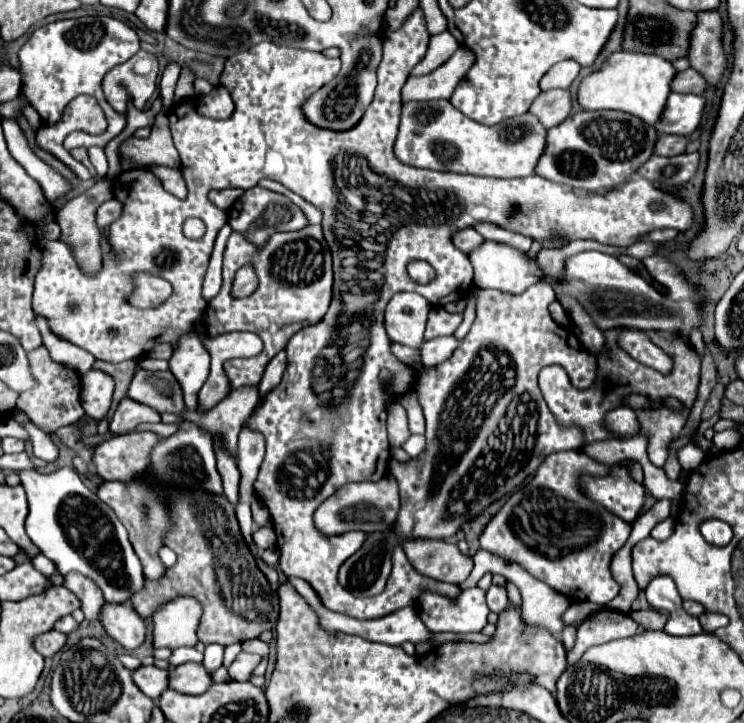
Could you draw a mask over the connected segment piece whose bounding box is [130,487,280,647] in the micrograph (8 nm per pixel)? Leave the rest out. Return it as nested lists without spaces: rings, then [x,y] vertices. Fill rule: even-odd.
[[[170,487],[170,491],[162,489],[162,493],[166,495],[166,507],[170,511],[170,521],[174,523],[174,527],[162,537],[162,543],[170,547],[178,559],[160,579],[146,579],[146,587],[130,599],[134,609],[146,619],[158,605],[166,603],[166,599],[180,595],[196,597],[204,607],[198,627],[198,637],[204,645],[218,643],[226,647],[258,639],[260,633],[272,631],[280,613],[278,593],[274,589],[272,595],[272,585],[256,567],[256,559],[238,527],[234,505],[224,495],[210,495],[202,489],[178,491],[178,487]]]

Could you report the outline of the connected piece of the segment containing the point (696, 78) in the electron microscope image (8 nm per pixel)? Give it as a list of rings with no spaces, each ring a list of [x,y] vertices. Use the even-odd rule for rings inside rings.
[[[686,69],[682,73],[678,73],[672,81],[672,91],[678,91],[678,93],[704,93],[706,91],[706,79],[698,73],[698,71],[692,71],[692,69]]]

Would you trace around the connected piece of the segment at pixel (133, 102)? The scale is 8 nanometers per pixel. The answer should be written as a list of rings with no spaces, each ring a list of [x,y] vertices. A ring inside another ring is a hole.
[[[130,61],[114,67],[102,83],[106,101],[120,113],[126,113],[128,105],[144,109],[146,101],[156,89],[156,81],[148,81],[152,77],[156,79],[156,75],[138,73],[136,65],[130,65]]]

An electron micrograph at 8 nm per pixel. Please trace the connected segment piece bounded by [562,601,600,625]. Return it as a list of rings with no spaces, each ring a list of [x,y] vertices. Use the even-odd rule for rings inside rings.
[[[584,601],[584,603],[580,603],[580,605],[572,605],[572,607],[568,607],[566,611],[564,611],[564,615],[562,615],[562,621],[566,623],[566,625],[570,625],[572,621],[576,621],[576,619],[586,619],[590,613],[594,613],[594,611],[598,611],[600,609],[600,605],[594,605],[594,603],[588,603],[588,601]]]

